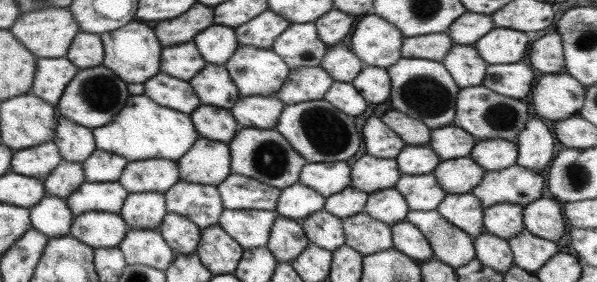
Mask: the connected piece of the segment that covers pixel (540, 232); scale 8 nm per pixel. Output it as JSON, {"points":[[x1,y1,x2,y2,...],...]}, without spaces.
{"points":[[539,198,523,207,522,223,529,233,554,242,567,226,561,203,551,198]]}

